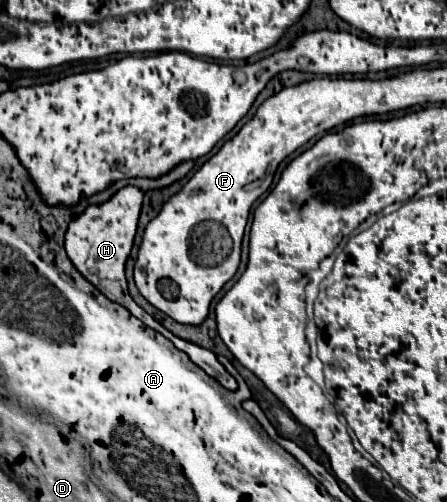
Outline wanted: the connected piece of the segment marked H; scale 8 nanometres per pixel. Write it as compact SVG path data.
M129 184L129 186L121 188L119 192L115 192L107 202L87 206L87 210L69 224L69 230L65 234L65 250L67 250L67 256L71 258L71 262L75 264L75 268L91 284L95 284L109 300L119 302L121 306L129 308L131 314L139 316L139 320L143 320L149 328L153 328L153 330L161 332L165 338L169 338L175 344L175 348L183 350L199 368L203 368L209 376L213 376L217 382L221 382L221 386L225 386L227 390L234 391L238 388L237 381L217 362L217 358L215 358L215 354L211 350L201 348L199 344L193 344L189 340L183 340L183 338L175 336L163 324L159 324L151 314L147 314L145 310L141 310L131 300L131 296L127 294L125 262L127 262L127 258L131 254L133 240L135 240L135 234L137 234L137 222L139 222L139 214L141 214L141 208L143 208L143 196L145 196L145 192L141 188Z

